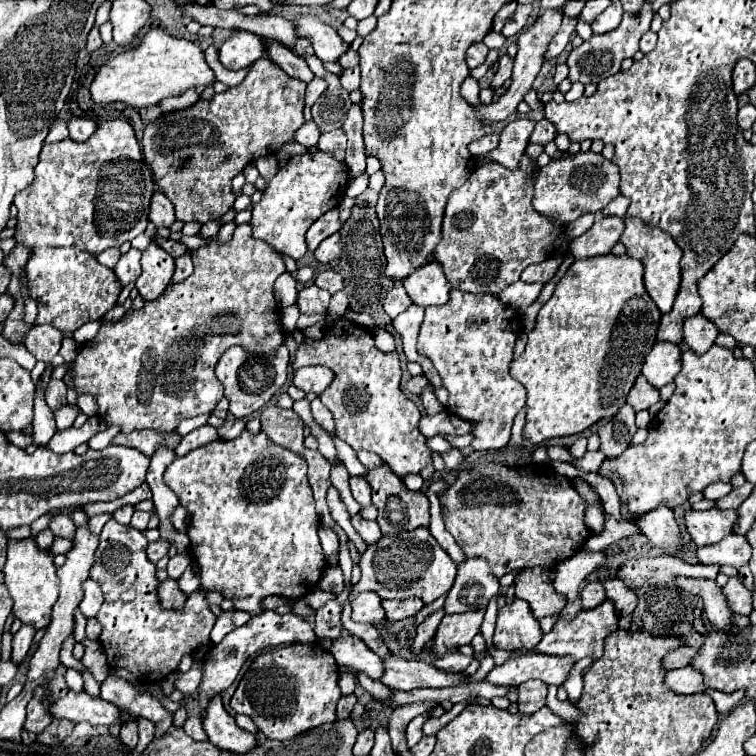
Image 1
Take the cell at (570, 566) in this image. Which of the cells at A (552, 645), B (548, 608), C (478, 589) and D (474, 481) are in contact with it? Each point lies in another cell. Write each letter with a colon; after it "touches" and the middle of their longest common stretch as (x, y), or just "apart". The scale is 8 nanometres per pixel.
A: touches (570, 618)
B: touches (558, 593)
C: apart
D: touches (568, 557)

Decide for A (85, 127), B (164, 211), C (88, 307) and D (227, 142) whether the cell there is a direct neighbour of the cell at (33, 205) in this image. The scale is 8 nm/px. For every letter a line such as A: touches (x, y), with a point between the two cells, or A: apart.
A: touches (83, 140)
B: touches (149, 204)
C: touches (67, 246)
D: touches (148, 166)

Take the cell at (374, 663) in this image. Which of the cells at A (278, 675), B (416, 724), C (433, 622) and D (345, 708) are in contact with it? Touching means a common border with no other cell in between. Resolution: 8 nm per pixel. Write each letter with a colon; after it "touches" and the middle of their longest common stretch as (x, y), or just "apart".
A: touches (334, 658)
B: apart
C: apart
D: apart

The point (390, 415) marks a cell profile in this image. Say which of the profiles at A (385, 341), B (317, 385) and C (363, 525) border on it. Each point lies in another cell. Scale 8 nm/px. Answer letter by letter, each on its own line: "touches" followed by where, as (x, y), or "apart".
A: touches (376, 346)
B: touches (324, 366)
C: apart

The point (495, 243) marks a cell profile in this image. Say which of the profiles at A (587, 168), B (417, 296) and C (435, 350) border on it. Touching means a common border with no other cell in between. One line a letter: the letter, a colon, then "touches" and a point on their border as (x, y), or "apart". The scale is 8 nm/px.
A: touches (536, 209)
B: touches (443, 272)
C: touches (473, 292)

